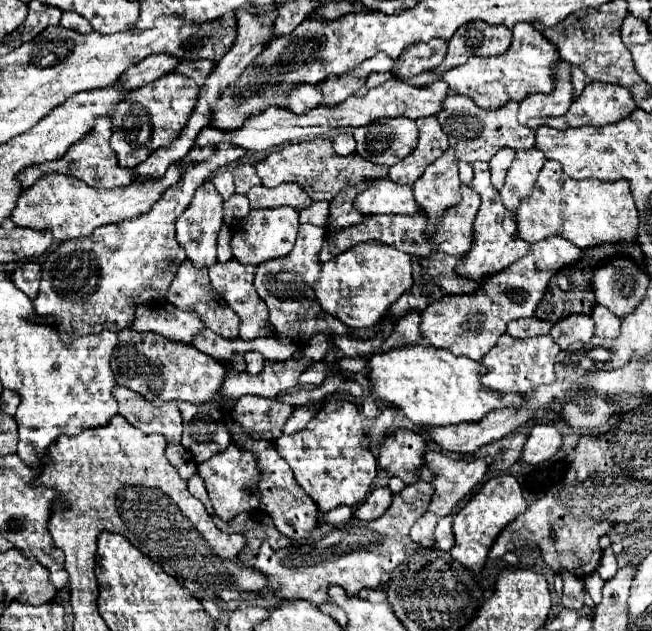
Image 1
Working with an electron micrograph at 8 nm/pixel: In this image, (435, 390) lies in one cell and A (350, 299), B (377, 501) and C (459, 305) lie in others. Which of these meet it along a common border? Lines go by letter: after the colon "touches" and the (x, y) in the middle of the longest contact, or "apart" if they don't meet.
A: apart
B: apart
C: touches (452, 352)

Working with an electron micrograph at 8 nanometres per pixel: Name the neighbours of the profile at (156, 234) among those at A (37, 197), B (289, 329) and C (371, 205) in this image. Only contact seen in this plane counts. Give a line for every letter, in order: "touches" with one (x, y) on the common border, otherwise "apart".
A: touches (133, 217)
B: apart
C: apart

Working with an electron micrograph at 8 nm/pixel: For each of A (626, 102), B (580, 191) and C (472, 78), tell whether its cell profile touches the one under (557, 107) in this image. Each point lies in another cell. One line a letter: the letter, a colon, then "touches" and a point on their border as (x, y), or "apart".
A: touches (549, 116)
B: apart
C: touches (542, 92)

